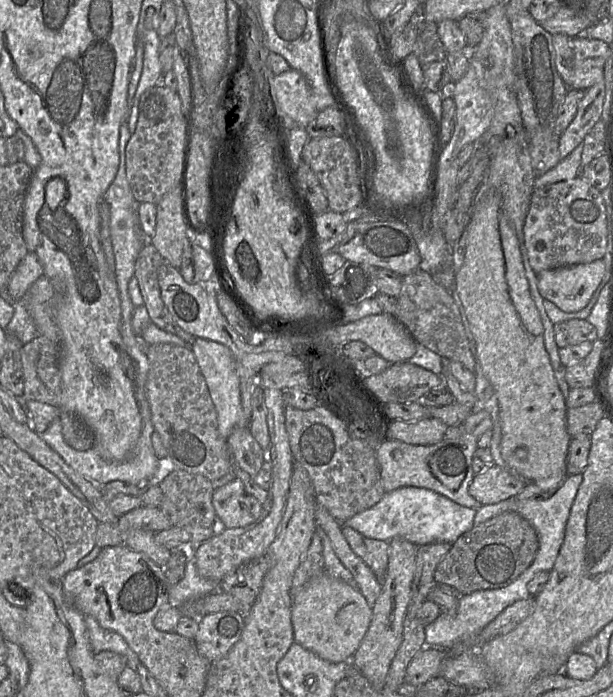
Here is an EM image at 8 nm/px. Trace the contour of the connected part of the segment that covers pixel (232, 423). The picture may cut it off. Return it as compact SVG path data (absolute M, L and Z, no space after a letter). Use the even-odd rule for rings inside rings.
M196 338L190 347L195 355L201 374L206 381L211 400L215 406L218 431L221 437L227 440L235 428L249 426L249 420L247 420L241 405L240 380L237 374L235 358L226 346L203 338Z

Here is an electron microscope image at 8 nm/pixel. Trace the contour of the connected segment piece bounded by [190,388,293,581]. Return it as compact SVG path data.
M264 388L266 422L270 437L270 460L272 464L271 486L266 501L262 504L262 514L254 523L238 528L221 528L208 540L195 546L190 557L196 564L200 576L220 581L243 563L264 555L273 542L282 518L293 468L293 455L289 446L285 427L283 391Z

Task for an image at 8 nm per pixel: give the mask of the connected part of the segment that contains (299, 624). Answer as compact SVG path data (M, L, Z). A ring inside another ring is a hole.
M323 571L307 582L292 598L294 643L323 660L332 663L349 662L369 627L371 616L372 608L357 587Z

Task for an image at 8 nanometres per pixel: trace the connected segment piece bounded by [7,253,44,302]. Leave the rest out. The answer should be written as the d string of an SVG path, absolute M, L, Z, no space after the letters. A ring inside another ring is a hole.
M27 253L12 274L7 286L13 302L22 300L32 284L43 275L43 266L38 257L34 253Z

